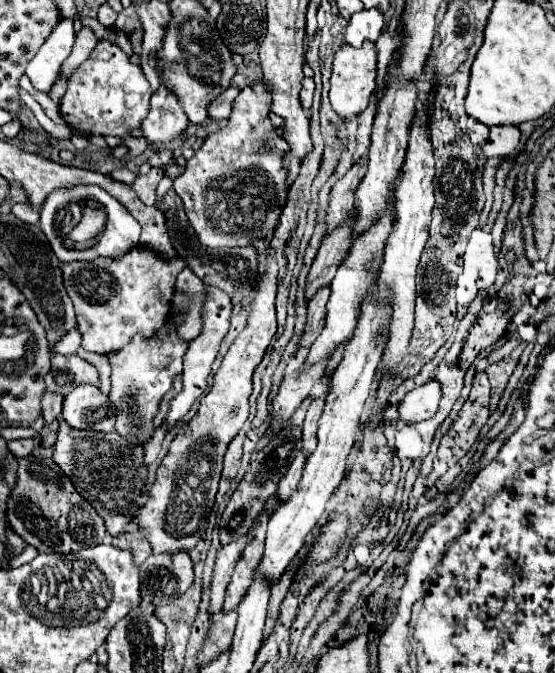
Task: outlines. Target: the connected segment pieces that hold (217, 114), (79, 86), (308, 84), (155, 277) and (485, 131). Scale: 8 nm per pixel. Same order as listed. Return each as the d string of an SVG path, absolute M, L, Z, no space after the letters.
M230 86L228 90L224 90L208 108L210 112L210 118L214 120L222 120L222 118L228 118L228 114L232 112L232 102L236 100L236 96L240 94L240 90L236 86Z
M100 40L70 78L70 86L60 102L60 114L64 122L78 134L90 136L120 136L129 150L130 158L141 155L148 147L146 138L133 137L132 130L140 128L140 122L148 114L148 102L152 86L146 80L140 66L130 62L130 56L110 40Z
M304 78L302 82L302 92L300 92L300 102L304 110L310 110L312 106L312 96L314 96L314 80L312 78Z
M136 246L116 260L96 258L92 262L62 264L64 286L74 302L84 350L110 354L122 350L138 334L144 340L152 338L170 318L176 278L184 268L184 258L160 258L160 254L144 246Z
M476 122L474 126L470 126L468 134L470 134L470 140L472 140L474 144L484 144L484 142L488 142L490 128L484 126L484 124L480 124L480 122Z

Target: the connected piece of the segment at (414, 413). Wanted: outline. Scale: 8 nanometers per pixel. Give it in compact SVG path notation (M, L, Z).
M428 380L426 384L414 388L404 396L398 410L404 422L414 424L432 418L438 412L438 404L442 398L442 386L436 380Z

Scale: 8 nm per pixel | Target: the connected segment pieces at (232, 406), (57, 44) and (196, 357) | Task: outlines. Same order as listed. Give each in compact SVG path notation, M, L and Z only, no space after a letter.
M268 252L264 258L264 266L260 268L260 282L256 300L250 310L248 326L238 334L238 338L226 352L222 366L214 376L212 390L200 400L198 414L190 422L184 422L178 430L176 440L170 444L168 456L158 468L156 482L150 488L150 500L136 516L138 524L144 530L144 536L152 544L154 554L174 554L176 550L190 550L206 534L214 496L218 492L224 452L248 418L252 374L276 334L276 274L278 268L274 254Z
M63 18L60 26L54 28L50 38L44 42L42 50L30 60L26 68L26 76L32 80L32 84L40 84L42 92L48 92L50 86L54 84L58 70L62 62L68 58L68 52L72 50L74 44L73 20Z
M208 286L208 292L206 292L206 298L204 298L204 304L202 304L202 332L188 344L188 350L184 354L184 384L182 384L182 390L178 392L178 396L170 402L170 410L168 410L168 416L164 418L162 422L162 428L166 432L170 432L176 422L188 414L188 410L192 408L192 404L202 396L202 392L206 390L206 378L210 374L210 368L212 368L212 362L214 358L218 356L218 348L220 348L220 342L222 338L226 336L228 332L228 326L230 326L230 316L232 316L232 304L230 304L230 298L228 294L224 294L222 290L216 290L212 286Z

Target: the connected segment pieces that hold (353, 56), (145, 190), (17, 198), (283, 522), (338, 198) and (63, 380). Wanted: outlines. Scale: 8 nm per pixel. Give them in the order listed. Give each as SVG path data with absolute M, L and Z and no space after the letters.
M364 42L360 48L342 44L334 54L332 78L330 78L330 104L334 112L342 118L360 114L368 106L374 90L376 90L376 46L374 42Z
M152 168L150 174L146 176L136 176L132 188L136 190L136 194L146 202L146 204L156 204L156 186L162 180L164 170L162 168Z
M12 182L10 184L10 202L12 204L30 204L28 196L24 194L24 190L20 186L20 182Z
M376 288L370 292L370 296L364 300L360 308L360 318L358 318L354 336L344 344L342 362L338 364L336 374L332 376L332 388L330 388L322 418L318 420L318 446L306 460L298 490L292 494L292 498L288 498L288 502L284 502L270 516L268 532L266 532L266 550L260 560L260 568L268 578L272 578L272 582L278 580L284 574L284 570L292 564L298 550L304 546L306 536L318 524L320 516L328 510L328 502L346 474L346 460L348 460L350 448L356 442L360 418L364 414L364 404L370 396L374 372L380 362L382 348L380 344L376 344L376 336L378 332L386 328L388 318L390 318L388 310L380 310L374 304L374 300L376 300Z
M364 154L348 172L344 178L336 182L330 194L330 210L328 210L328 232L342 224L342 220L352 210L356 186L360 184L360 178L364 178L364 170L368 170L368 154Z
M78 354L72 356L52 356L52 370L46 376L46 388L48 392L56 392L62 396L68 396L72 388L80 384L94 384L100 386L100 374L98 370L82 360Z

